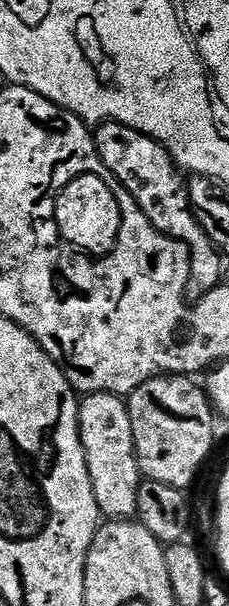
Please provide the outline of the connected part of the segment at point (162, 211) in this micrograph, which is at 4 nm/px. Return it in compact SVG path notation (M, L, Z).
M103 123L93 132L93 136L98 156L106 168L126 186L128 193L132 193L143 213L167 232L176 233L177 238L189 240L189 235L196 231L195 224L189 218L178 219L182 210L185 212L188 207L188 183L185 178L182 180L183 172L170 152L148 137L145 131L132 129L129 123Z

